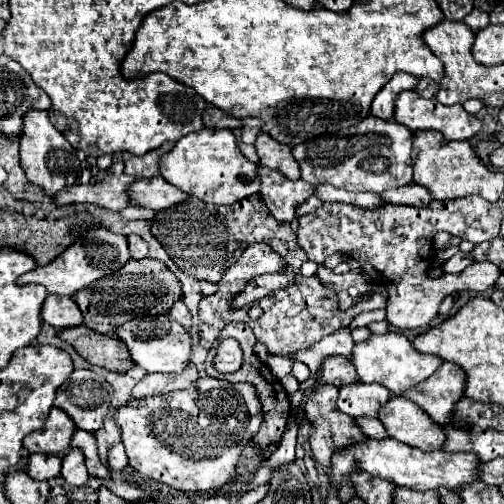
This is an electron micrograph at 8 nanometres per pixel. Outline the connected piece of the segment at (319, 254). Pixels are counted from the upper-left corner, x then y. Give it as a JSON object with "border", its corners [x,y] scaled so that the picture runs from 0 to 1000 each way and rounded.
{"border":[[[925,389],[893,401],[857,397],[841,413],[762,405],[746,417],[722,417],[698,405],[639,405],[627,421],[595,429],[595,448],[587,460],[591,488],[611,504],[611,516],[643,524],[655,504],[687,504],[714,520],[722,544],[758,567],[782,567],[770,575],[766,635],[794,651],[837,651],[857,639],[869,623],[869,607],[881,587],[940,575],[960,579],[976,571],[992,548],[992,536],[974,520],[938,522],[909,544],[881,544],[873,552],[849,552],[845,536],[865,510],[859,490],[861,464],[881,456],[897,468],[929,476],[937,484],[964,480],[988,468],[996,437],[996,409],[964,401],[948,389]]]}

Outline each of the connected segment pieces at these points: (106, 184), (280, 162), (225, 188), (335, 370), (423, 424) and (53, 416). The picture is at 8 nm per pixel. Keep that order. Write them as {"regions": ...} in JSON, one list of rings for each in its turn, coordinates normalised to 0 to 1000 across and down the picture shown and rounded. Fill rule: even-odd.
{"regions":[[[[230,317],[206,357],[190,361],[190,365],[147,365],[135,369],[131,377],[115,381],[107,389],[111,409],[127,409],[127,405],[190,405],[198,413],[210,417],[242,417],[246,409],[254,409],[254,369],[258,361],[266,361],[266,353],[258,353],[254,345],[246,345],[246,321]]],[[[512,266],[504,290],[508,290],[512,313],[516,313],[516,329],[552,337],[560,349],[567,349],[575,357],[595,353],[595,333],[575,302],[575,290],[556,286],[544,274],[532,274],[528,266]]],[[[393,258],[393,266],[373,266],[369,274],[353,278],[329,310],[317,313],[313,329],[317,329],[317,349],[329,361],[365,377],[373,389],[401,389],[401,397],[413,405],[464,405],[480,393],[508,385],[516,373],[516,353],[508,349],[512,329],[488,317],[488,310],[472,298],[460,258]]],[[[651,706],[639,718],[639,742],[635,742],[635,758],[643,762],[663,762],[663,766],[679,766],[679,762],[694,762],[706,758],[706,734],[698,726],[698,718],[683,706]]],[[[774,790],[750,817],[750,833],[766,845],[774,869],[821,885],[829,893],[873,893],[881,877],[877,845],[861,841],[821,798],[806,790]]],[[[99,813],[91,841],[71,853],[67,861],[56,861],[44,877],[44,885],[56,897],[91,897],[91,901],[127,901],[139,893],[139,869],[147,857],[147,837],[131,825],[127,813]]]]}

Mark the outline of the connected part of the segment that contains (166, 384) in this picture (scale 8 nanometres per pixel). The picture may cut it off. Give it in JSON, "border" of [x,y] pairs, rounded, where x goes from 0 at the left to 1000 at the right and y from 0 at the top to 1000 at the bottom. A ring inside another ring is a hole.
{"border":[[[373,722],[361,742],[290,742],[262,774],[262,790],[290,790],[290,786],[325,786],[341,774],[373,770],[377,758],[393,754],[393,738],[385,722]]]}

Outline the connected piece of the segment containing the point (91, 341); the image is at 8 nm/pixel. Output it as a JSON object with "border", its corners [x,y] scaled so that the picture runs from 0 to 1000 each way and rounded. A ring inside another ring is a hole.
{"border":[[[143,647],[115,659],[115,671],[147,687],[147,694],[175,718],[218,738],[246,738],[262,726],[258,702],[230,667],[194,663],[171,647]]]}

